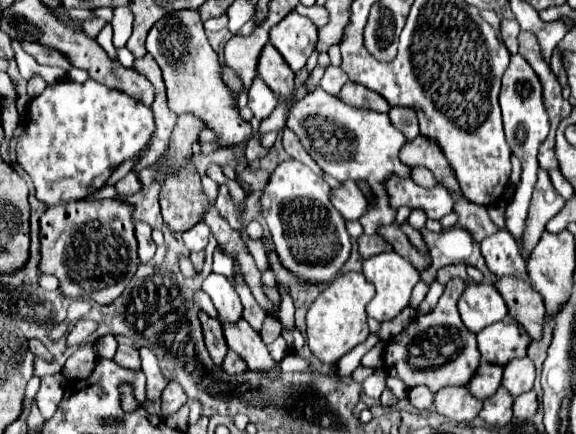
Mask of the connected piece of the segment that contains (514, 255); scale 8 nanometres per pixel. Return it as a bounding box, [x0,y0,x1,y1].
[481,229,527,277]

